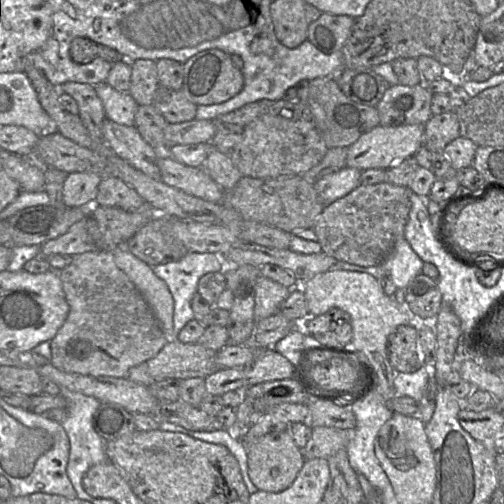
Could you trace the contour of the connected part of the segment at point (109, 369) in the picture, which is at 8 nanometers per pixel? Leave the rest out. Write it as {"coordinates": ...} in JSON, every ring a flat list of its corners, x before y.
{"coordinates":[[93,251,74,255,72,262,64,269,59,271,59,276,62,282,67,303,69,305,69,314,55,337,50,341,52,351,51,364,57,369,67,373,79,373,82,375,125,378,131,368,156,356,168,342,160,323,156,319,151,307,149,306,143,295,136,288,129,277,116,266,112,251]]}

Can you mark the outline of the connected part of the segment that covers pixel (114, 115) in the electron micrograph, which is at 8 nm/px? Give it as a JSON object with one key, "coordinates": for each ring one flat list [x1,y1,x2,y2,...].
{"coordinates":[[106,82,96,85,95,91,102,101,106,118,125,126,135,125,139,106,129,92,117,91]]}

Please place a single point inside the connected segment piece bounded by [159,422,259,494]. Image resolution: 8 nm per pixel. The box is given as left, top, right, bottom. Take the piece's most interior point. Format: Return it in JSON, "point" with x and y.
{"point":[231,440]}

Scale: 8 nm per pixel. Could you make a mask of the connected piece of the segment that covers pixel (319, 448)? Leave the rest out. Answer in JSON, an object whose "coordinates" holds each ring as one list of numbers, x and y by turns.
{"coordinates":[[318,426,312,428,311,438,301,452,305,461,327,458,338,450,346,448,348,442,349,431]]}

